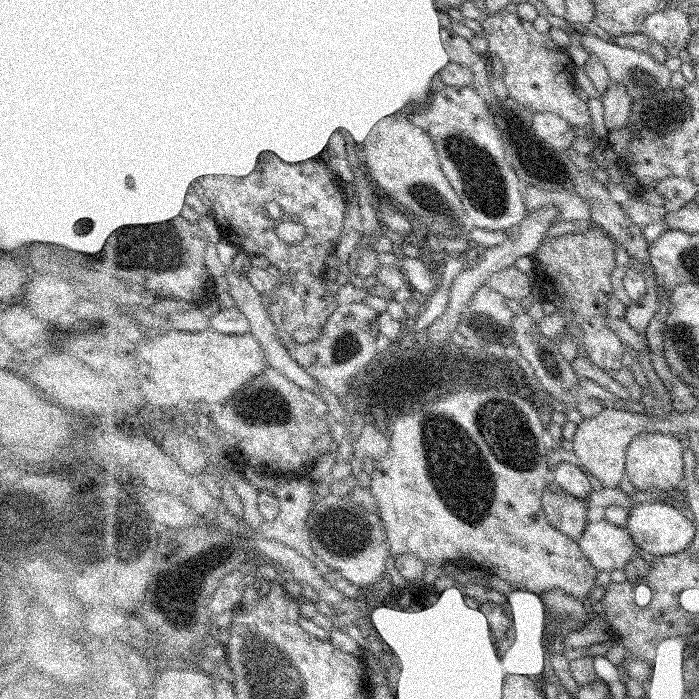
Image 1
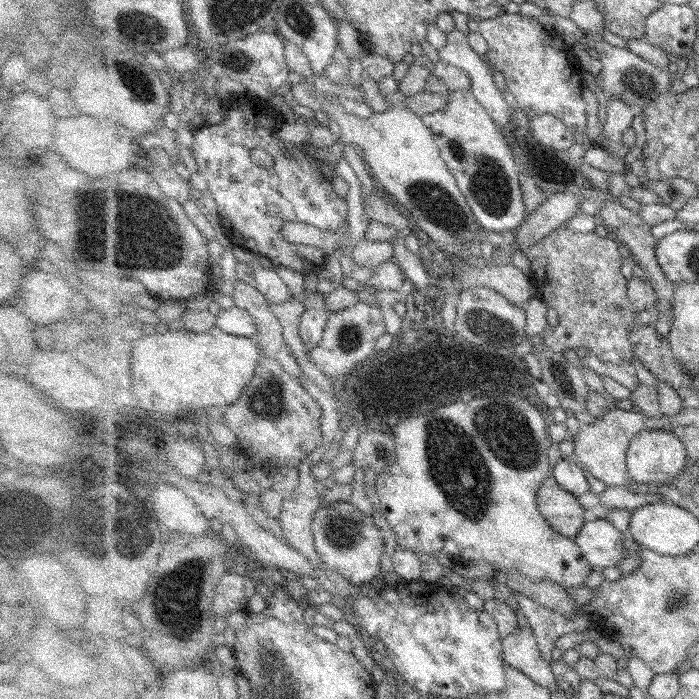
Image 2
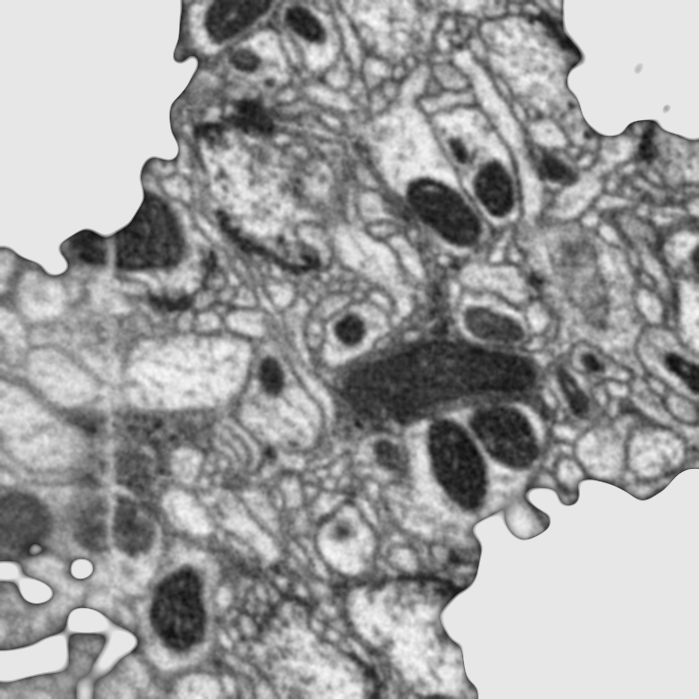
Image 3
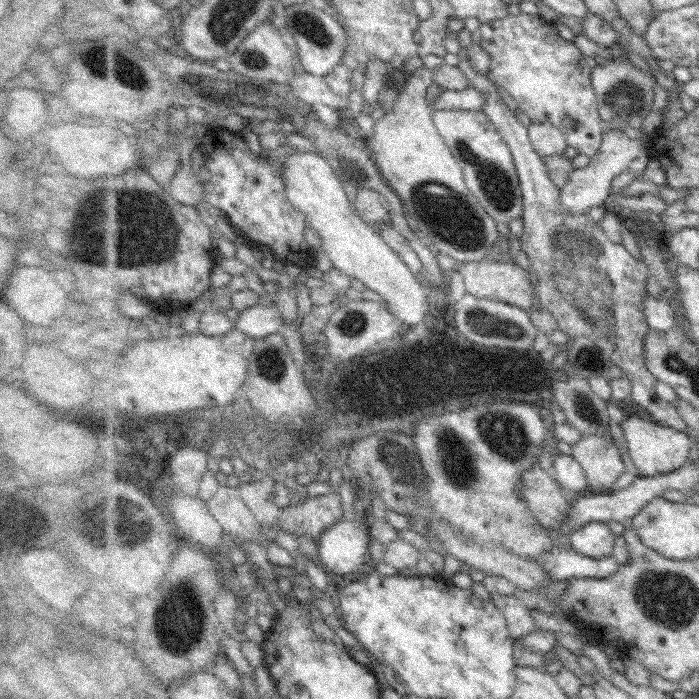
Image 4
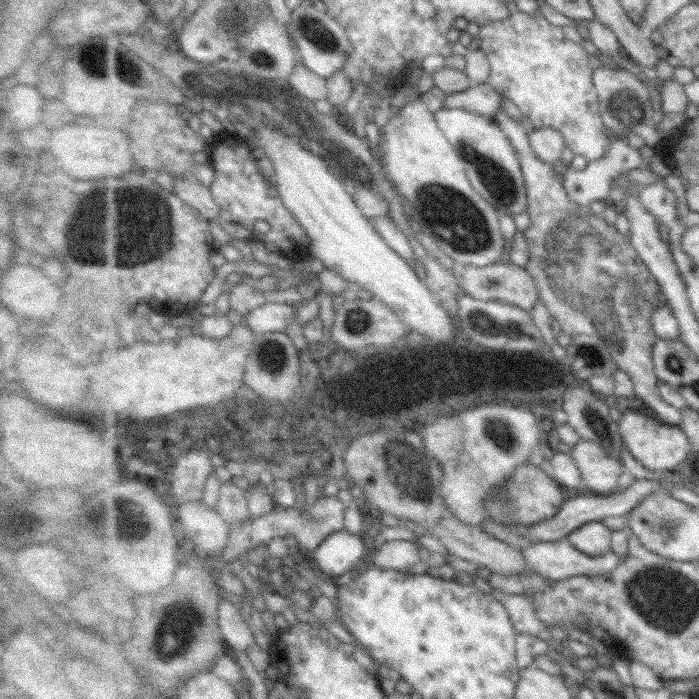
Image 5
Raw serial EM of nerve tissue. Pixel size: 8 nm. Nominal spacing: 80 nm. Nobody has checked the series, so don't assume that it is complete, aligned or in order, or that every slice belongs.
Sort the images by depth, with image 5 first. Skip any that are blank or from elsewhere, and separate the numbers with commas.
5, 4, 3, 2, 1

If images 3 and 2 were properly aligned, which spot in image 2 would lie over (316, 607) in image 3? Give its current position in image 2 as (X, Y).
(316, 607)

